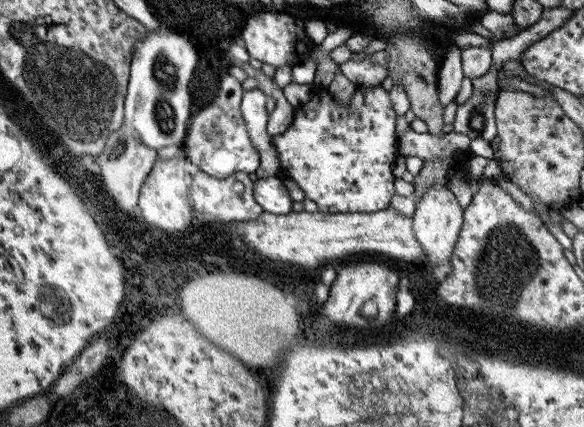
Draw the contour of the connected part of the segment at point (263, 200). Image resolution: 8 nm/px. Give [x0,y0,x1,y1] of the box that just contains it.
[253,176,294,214]

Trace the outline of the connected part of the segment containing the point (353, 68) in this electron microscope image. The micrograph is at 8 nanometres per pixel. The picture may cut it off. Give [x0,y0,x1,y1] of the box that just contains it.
[339,50,390,87]

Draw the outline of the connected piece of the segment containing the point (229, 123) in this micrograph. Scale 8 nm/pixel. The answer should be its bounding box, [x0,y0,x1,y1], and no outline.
[181,73,260,178]

